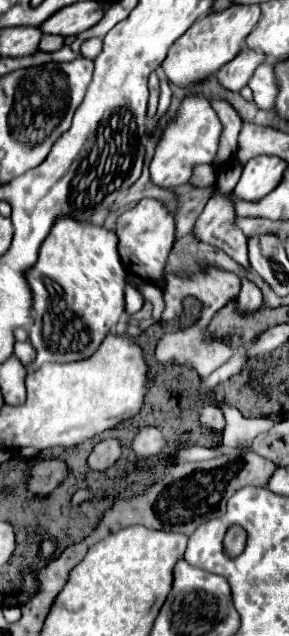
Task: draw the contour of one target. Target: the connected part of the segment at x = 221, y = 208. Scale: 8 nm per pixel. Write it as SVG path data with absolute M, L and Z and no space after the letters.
M216 196L214 200L210 198L210 202L204 206L202 214L198 216L196 224L194 224L194 238L198 242L208 242L214 246L224 248L224 252L238 262L242 268L250 270L250 262L248 262L248 238L240 232L240 228L234 228L234 208L230 206L230 202L222 196Z

